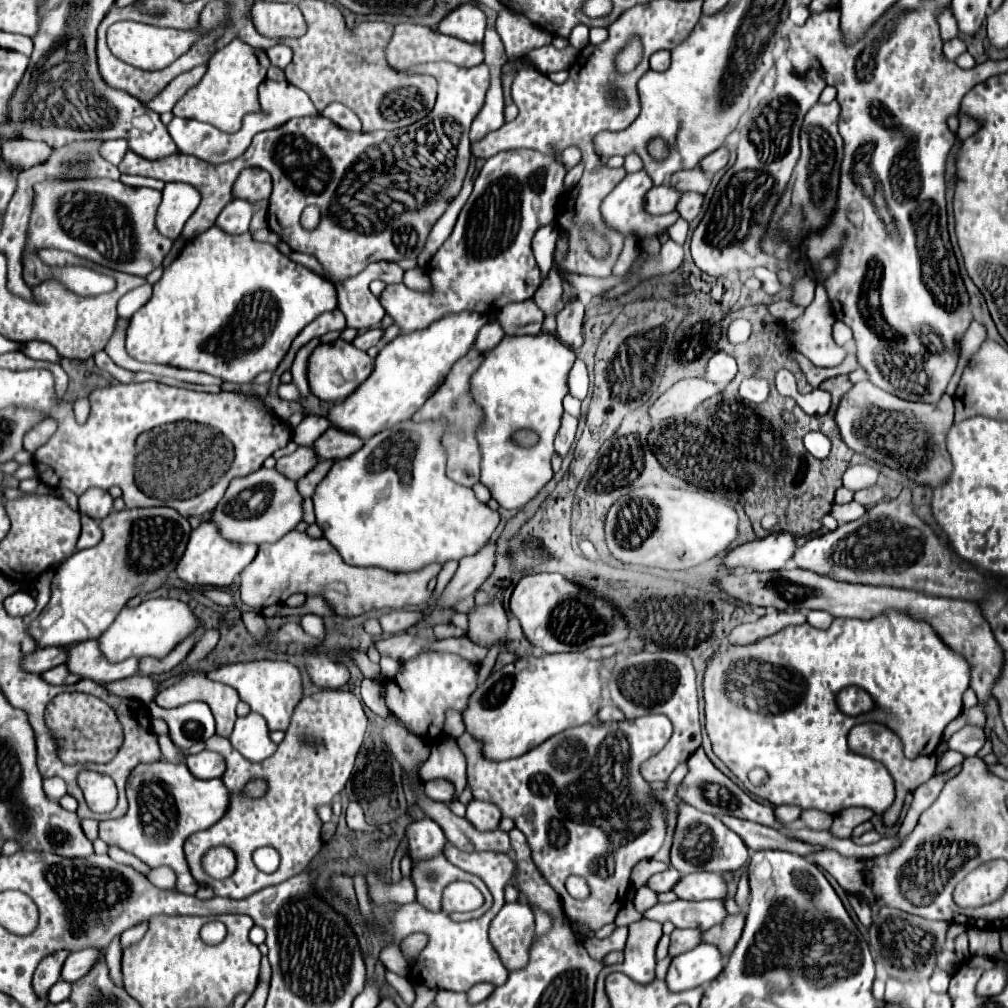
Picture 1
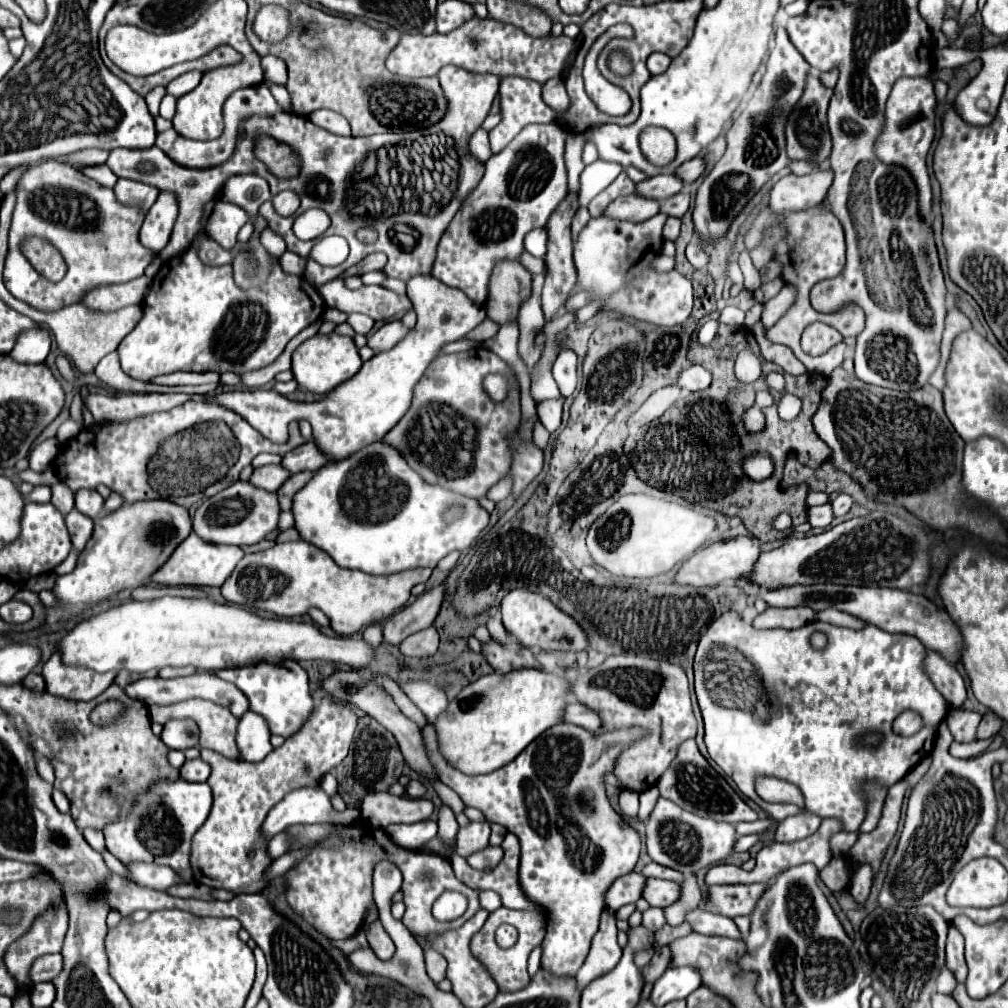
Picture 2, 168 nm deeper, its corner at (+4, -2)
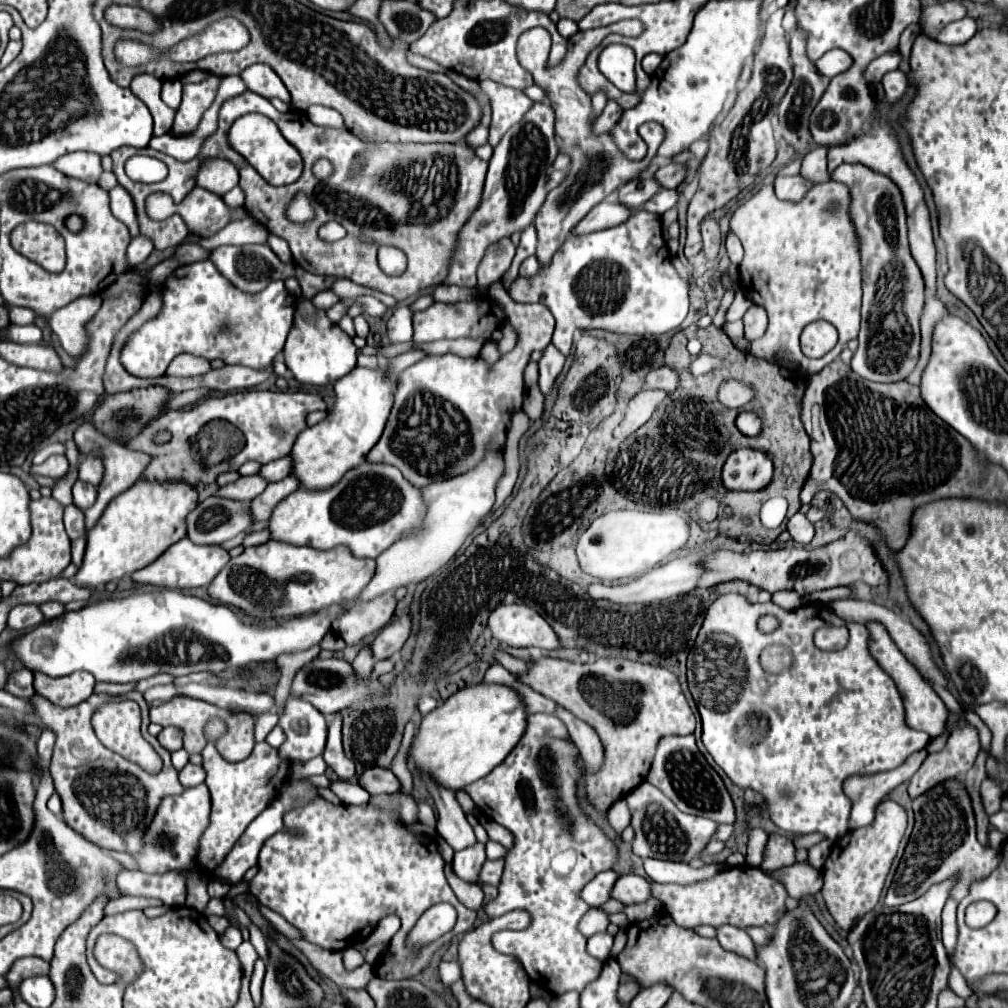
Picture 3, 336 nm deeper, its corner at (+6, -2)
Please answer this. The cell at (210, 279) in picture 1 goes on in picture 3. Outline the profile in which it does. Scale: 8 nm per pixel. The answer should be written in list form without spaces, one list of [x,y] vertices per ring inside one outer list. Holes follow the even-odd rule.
[[[209,259],[183,265],[165,281],[161,313],[127,339],[121,363],[131,375],[157,377],[165,373],[173,357],[191,353],[207,361],[221,359],[229,365],[265,371],[285,345],[293,313],[295,297],[287,293],[283,281],[273,281],[261,293],[249,295],[233,287]]]

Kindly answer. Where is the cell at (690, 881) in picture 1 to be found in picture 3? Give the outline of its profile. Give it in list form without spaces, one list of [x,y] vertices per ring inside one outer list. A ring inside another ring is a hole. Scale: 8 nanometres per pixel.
[[[621,875],[613,885],[611,897],[621,901],[623,905],[643,903],[651,897],[651,883],[639,875]]]

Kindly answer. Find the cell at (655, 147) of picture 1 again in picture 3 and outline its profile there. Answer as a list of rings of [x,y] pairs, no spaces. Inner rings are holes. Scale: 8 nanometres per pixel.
[[[535,27],[533,31],[527,31],[525,35],[521,35],[521,39],[517,43],[517,57],[519,63],[531,71],[535,85],[539,85],[553,111],[555,111],[555,135],[561,141],[559,143],[559,151],[571,157],[571,165],[569,165],[569,173],[563,179],[563,183],[559,187],[555,187],[553,191],[549,191],[541,211],[537,213],[535,219],[535,227],[537,227],[537,259],[541,261],[541,265],[547,265],[553,257],[553,253],[561,247],[561,243],[567,239],[567,235],[571,233],[571,229],[597,205],[601,203],[607,193],[613,193],[615,189],[619,189],[623,183],[637,179],[641,175],[641,171],[651,163],[651,159],[655,157],[665,131],[659,123],[643,123],[639,127],[639,135],[643,137],[643,141],[647,143],[647,157],[643,161],[629,161],[625,159],[625,155],[621,155],[621,151],[617,149],[617,145],[613,143],[613,137],[609,133],[603,135],[595,135],[593,133],[593,107],[591,107],[591,97],[589,93],[585,93],[581,89],[581,85],[577,83],[577,71],[583,67],[589,51],[593,51],[593,47],[597,47],[607,35],[611,33],[609,27],[599,27],[599,29],[589,29],[589,31],[577,31],[571,39],[569,39],[569,51],[565,55],[565,59],[549,69],[545,67],[551,48],[551,36],[543,27]]]

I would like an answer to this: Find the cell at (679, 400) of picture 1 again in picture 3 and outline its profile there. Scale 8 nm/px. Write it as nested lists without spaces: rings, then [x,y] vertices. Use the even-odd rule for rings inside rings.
[[[639,391],[627,405],[625,417],[623,421],[617,425],[617,429],[613,431],[615,439],[625,439],[631,433],[635,433],[643,423],[649,421],[649,417],[653,415],[653,411],[657,409],[657,405],[667,397],[665,391]]]

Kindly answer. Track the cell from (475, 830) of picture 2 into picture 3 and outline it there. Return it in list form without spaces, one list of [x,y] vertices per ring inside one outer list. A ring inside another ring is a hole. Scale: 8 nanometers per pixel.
[[[477,843],[473,847],[467,847],[463,851],[457,851],[453,857],[453,871],[459,879],[467,883],[477,883],[479,871],[485,863],[485,845]]]

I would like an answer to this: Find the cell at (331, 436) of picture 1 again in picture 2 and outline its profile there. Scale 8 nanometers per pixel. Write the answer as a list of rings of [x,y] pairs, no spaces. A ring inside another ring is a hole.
[[[313,441],[303,443],[301,447],[297,447],[295,451],[289,451],[283,457],[283,467],[287,467],[291,473],[301,473],[301,471],[317,471],[323,465],[327,465],[331,461],[329,455],[325,455]]]

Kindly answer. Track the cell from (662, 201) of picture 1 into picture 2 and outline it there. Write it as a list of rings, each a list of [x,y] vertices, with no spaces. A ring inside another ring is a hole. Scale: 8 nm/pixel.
[[[637,193],[627,195],[627,197],[619,197],[605,209],[605,215],[615,217],[615,219],[623,219],[623,221],[645,221],[657,213],[659,213],[659,201],[641,197]]]

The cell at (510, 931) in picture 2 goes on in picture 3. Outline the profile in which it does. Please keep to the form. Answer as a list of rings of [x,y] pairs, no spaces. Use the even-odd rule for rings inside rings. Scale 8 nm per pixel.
[[[529,715],[529,727],[525,729],[525,737],[519,739],[519,745],[505,757],[501,765],[497,765],[489,775],[481,781],[471,783],[465,791],[471,795],[475,805],[489,815],[493,821],[503,825],[513,835],[513,847],[505,857],[505,873],[499,885],[499,895],[485,905],[485,915],[489,919],[501,917],[509,911],[521,909],[531,915],[531,923],[521,931],[504,930],[493,935],[493,947],[501,953],[509,953],[517,957],[527,971],[529,979],[537,983],[541,989],[551,995],[563,995],[567,991],[583,991],[603,969],[603,963],[589,957],[585,951],[587,939],[579,933],[577,923],[591,909],[581,897],[579,891],[601,871],[611,869],[617,863],[617,847],[605,837],[605,833],[593,825],[577,807],[575,801],[575,779],[579,779],[581,771],[575,765],[577,747],[569,739],[567,727],[561,723],[557,715]]]

